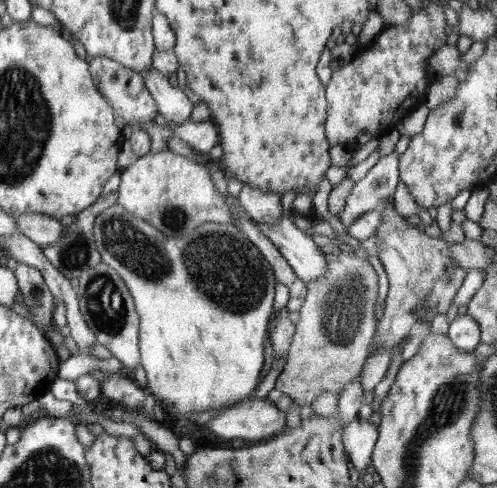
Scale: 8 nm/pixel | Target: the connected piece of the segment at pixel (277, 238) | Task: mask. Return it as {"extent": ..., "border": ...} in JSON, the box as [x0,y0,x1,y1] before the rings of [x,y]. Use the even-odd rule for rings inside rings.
{"extent":[253,192,327,284],"border":[[[291,192],[281,196],[283,214],[275,226],[263,226],[255,222],[253,226],[259,226],[259,232],[275,246],[275,250],[283,256],[283,260],[287,260],[295,276],[307,284],[311,280],[321,278],[327,272],[327,258],[315,246],[315,242],[301,230],[297,230],[295,224],[291,222],[293,200],[295,198]]]}

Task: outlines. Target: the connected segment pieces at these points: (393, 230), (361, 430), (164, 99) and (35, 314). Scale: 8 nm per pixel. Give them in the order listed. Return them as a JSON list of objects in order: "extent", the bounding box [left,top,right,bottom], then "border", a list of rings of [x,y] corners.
[{"extent":[369,198,467,354],"border":[[[389,198],[387,204],[381,208],[381,226],[375,230],[373,236],[377,236],[375,252],[379,254],[379,260],[387,272],[389,290],[381,320],[375,324],[377,328],[369,346],[369,354],[379,348],[389,350],[391,346],[397,346],[399,340],[407,336],[409,328],[417,324],[417,312],[425,302],[431,300],[431,296],[437,316],[447,314],[457,288],[467,276],[467,272],[461,266],[455,266],[455,262],[449,258],[449,248],[453,244],[445,244],[439,238],[429,238],[417,228],[407,228],[407,220],[395,212],[393,198]]]},{"extent":[341,418,375,472],"border":[[[353,418],[343,426],[341,442],[345,446],[345,454],[349,456],[351,464],[357,468],[357,472],[371,470],[371,448],[375,446],[375,428],[369,420]]]},{"extent":[139,68,193,126],"border":[[[155,68],[139,72],[139,76],[143,76],[143,88],[149,90],[149,94],[157,104],[157,114],[161,114],[161,118],[167,124],[183,126],[189,120],[189,114],[193,108],[187,96],[179,88],[169,86],[167,78],[159,74],[159,70]]]},{"extent":[15,264,55,334],"border":[[[17,264],[15,278],[19,292],[23,294],[23,308],[27,310],[27,320],[33,322],[43,334],[53,330],[53,310],[55,298],[49,292],[49,286],[43,282],[43,276],[37,268],[27,264]]]}]

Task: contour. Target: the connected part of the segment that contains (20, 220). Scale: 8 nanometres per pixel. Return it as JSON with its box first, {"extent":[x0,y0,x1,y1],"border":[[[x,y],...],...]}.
{"extent":[13,214,65,248],"border":[[[21,214],[21,216],[13,218],[13,222],[19,228],[17,232],[21,236],[25,236],[27,240],[31,240],[33,244],[37,244],[41,248],[59,242],[61,234],[65,230],[59,222],[55,222],[53,218],[41,216],[41,214]]]}

